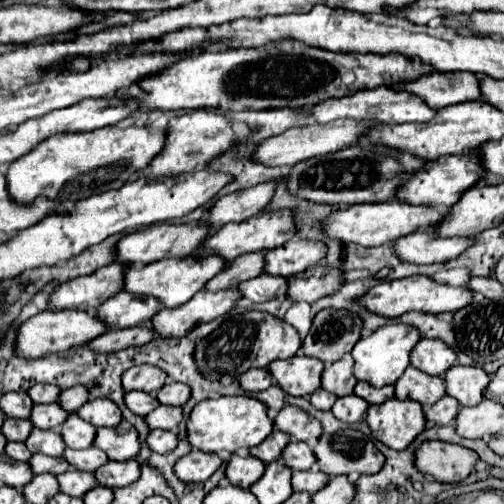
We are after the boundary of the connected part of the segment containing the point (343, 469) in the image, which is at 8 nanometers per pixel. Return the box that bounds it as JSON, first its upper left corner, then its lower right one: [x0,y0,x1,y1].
[314,430,384,476]

